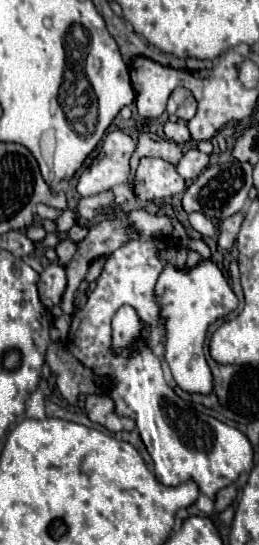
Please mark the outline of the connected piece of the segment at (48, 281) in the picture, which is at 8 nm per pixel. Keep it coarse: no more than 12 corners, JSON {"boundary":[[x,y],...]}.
{"boundary":[[58,264],[42,270],[38,294],[46,308],[62,302],[66,272]]}

